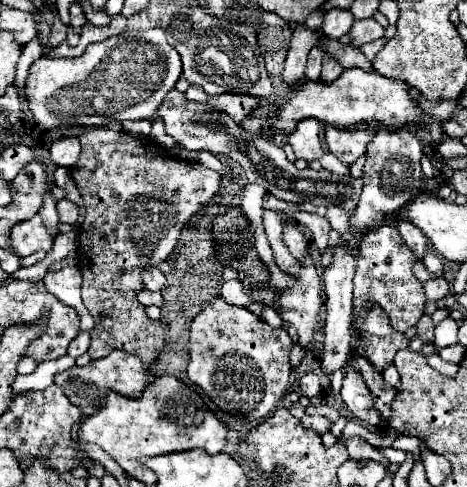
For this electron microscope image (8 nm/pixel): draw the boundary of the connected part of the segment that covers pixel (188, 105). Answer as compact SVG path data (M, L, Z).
M171 90L161 108L159 118L163 118L167 134L173 136L177 142L181 142L187 150L207 150L215 156L227 156L239 162L249 182L261 184L269 194L287 200L287 202L311 202L315 206L343 206L345 210L353 212L361 194L361 180L355 180L351 176L337 176L333 172L321 170L297 170L293 162L285 158L283 148L275 146L271 140L263 140L259 136L247 134L239 124L235 124L227 114L215 110L213 106L191 102L187 100L179 90Z

